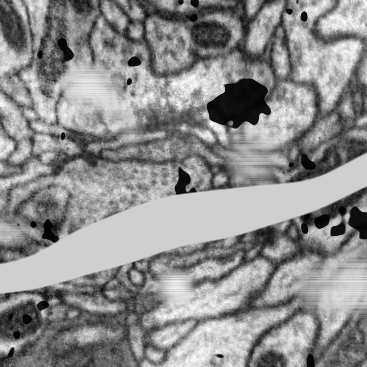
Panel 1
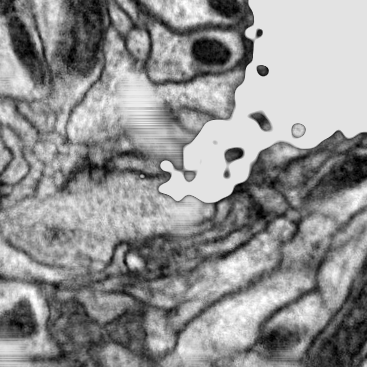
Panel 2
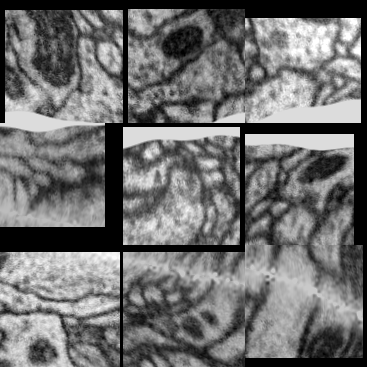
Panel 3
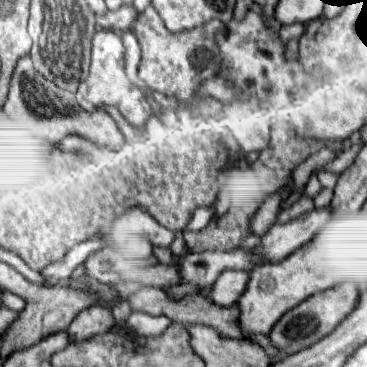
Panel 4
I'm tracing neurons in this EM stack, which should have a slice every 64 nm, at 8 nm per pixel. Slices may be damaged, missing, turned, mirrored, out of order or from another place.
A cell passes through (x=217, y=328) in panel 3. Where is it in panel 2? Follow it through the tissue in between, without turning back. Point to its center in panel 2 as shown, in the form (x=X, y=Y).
(x=160, y=292)

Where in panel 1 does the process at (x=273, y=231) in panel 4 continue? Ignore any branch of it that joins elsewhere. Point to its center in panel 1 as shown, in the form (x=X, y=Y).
(x=213, y=298)

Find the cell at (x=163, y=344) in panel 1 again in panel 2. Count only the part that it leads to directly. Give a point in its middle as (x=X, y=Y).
(x=188, y=311)

